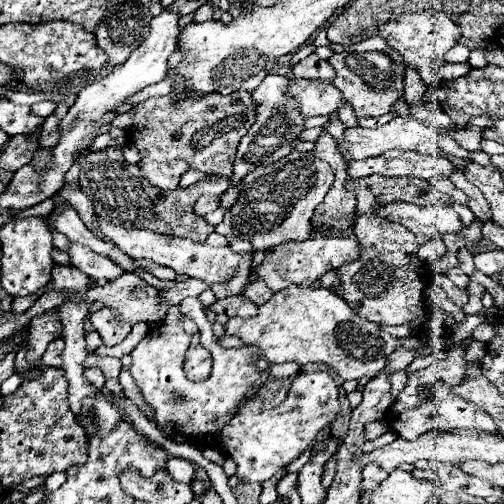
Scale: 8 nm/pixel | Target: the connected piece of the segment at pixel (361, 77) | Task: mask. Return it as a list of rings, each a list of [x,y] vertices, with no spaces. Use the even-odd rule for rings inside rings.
[[[340,52],[328,58],[336,76],[328,82],[340,90],[344,102],[352,104],[356,118],[374,118],[390,112],[390,106],[404,92],[404,78],[394,72],[392,60],[382,52]]]

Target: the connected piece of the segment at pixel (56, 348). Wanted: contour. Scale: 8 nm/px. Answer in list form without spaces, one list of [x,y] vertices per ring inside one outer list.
[[[58,338],[58,340],[52,340],[44,352],[44,364],[46,366],[54,366],[54,368],[60,368],[62,364],[62,350],[64,350],[64,340]]]

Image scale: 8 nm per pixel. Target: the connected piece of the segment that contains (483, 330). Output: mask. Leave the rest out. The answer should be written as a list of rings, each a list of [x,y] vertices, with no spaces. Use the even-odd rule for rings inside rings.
[[[484,322],[484,324],[480,324],[474,332],[472,332],[472,338],[474,340],[480,340],[480,342],[490,342],[492,338],[496,336],[496,326],[492,326],[492,324],[488,324],[488,322]]]

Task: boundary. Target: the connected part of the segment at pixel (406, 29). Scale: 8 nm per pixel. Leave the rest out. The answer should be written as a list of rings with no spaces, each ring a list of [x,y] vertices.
[[[426,10],[402,14],[398,16],[398,20],[380,26],[380,36],[404,56],[410,68],[422,72],[428,68],[440,68],[444,64],[444,52],[456,44],[456,40],[460,38],[460,28],[450,20],[446,12]]]

